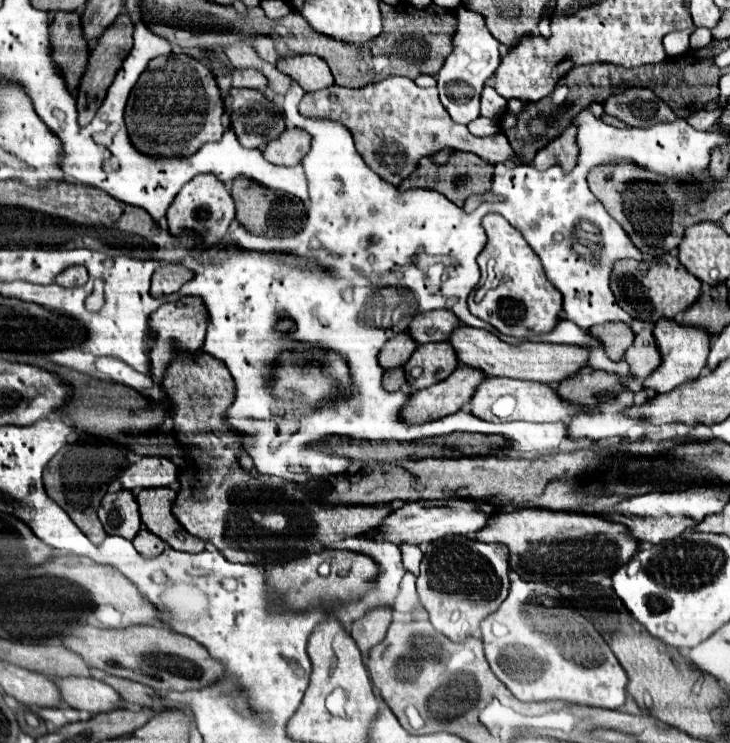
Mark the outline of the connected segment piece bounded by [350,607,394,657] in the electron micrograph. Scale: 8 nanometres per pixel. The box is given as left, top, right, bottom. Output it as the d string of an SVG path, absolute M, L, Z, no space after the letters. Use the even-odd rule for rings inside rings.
M376 607L352 623L350 633L352 633L354 641L358 643L364 657L368 655L370 647L374 647L376 643L380 643L384 639L386 629L392 621L392 613L394 611L390 607Z

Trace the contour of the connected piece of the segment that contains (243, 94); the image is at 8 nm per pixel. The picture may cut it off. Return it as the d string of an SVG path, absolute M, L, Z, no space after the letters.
M230 91L232 113L230 121L244 147L264 149L266 143L284 131L280 109L260 91Z

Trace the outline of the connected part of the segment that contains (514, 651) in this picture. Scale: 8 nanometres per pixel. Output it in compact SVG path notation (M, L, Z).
M512 581L510 595L500 605L498 611L488 615L482 621L482 641L486 659L494 671L494 675L518 697L520 701L564 701L586 707L602 707L602 709L618 709L626 701L626 685L628 677L616 655L604 641L602 647L596 649L596 659L588 659L586 663L576 661L550 661L552 655L560 653L558 645L544 631L534 629L528 621L526 605L530 601L528 581Z

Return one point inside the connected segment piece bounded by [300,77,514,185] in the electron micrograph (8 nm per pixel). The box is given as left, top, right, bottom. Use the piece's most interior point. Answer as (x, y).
(394, 123)

